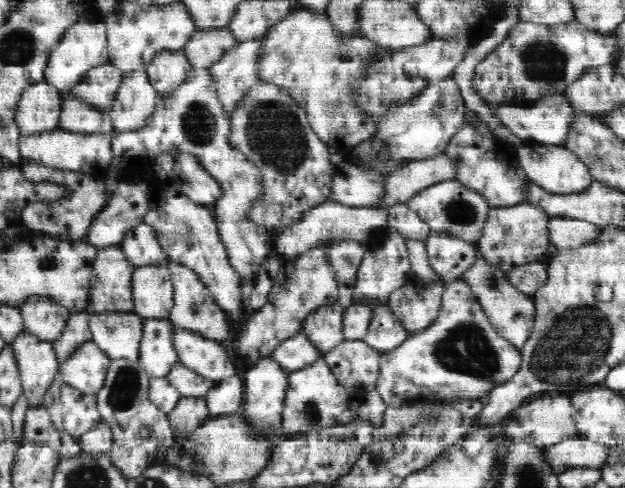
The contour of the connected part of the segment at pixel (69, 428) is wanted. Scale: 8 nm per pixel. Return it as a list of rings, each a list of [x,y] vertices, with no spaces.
[[[58,378],[46,390],[43,405],[48,409],[54,428],[76,438],[102,422],[97,396],[75,389]]]

